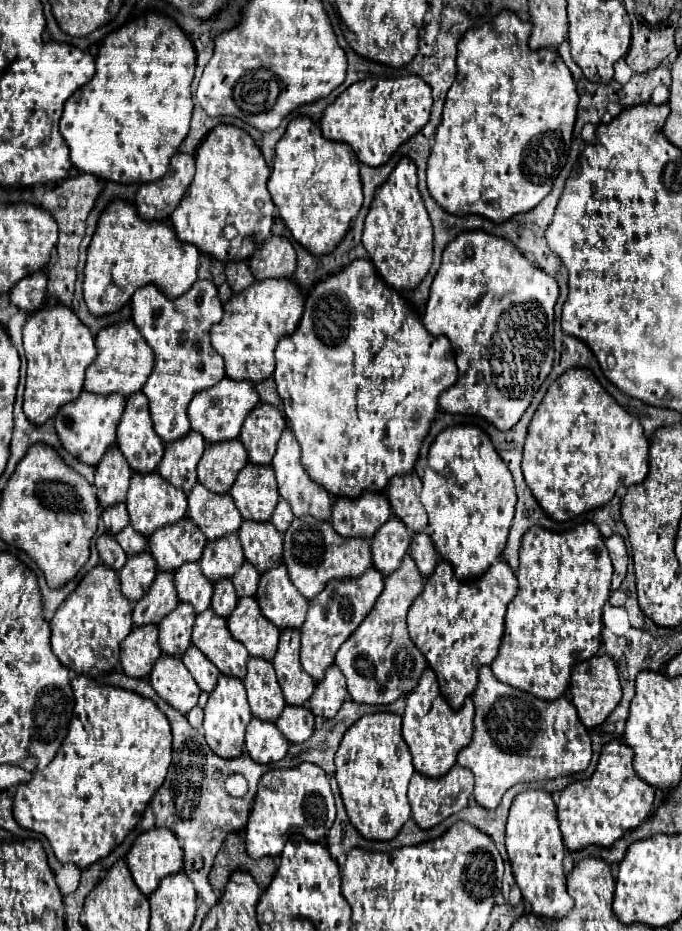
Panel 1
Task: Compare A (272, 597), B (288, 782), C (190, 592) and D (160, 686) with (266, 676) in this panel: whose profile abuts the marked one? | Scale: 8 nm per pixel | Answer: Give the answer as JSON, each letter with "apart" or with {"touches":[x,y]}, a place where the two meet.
{"A":"apart","B":"apart","C":"apart","D":"apart"}

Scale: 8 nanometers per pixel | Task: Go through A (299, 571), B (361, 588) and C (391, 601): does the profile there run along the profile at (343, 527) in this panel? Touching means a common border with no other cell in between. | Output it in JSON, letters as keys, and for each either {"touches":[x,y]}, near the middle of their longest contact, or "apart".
{"A":{"touches":[345,537]},"B":"apart","C":"apart"}

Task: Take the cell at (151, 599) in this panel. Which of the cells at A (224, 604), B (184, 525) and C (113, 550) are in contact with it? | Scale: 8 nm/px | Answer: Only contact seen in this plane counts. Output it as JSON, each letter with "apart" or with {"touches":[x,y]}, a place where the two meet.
{"A":"apart","B":{"touches":[166,570]},"C":"apart"}

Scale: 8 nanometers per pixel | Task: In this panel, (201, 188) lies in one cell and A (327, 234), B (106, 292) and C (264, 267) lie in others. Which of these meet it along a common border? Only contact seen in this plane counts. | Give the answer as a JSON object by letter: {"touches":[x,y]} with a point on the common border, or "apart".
{"A":{"touches":[269,191]},"B":{"touches":[179,238]},"C":{"touches":[258,246]}}

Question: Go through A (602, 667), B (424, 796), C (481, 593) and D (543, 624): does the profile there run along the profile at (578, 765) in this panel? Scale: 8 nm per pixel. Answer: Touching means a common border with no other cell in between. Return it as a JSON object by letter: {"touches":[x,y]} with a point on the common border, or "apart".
{"A":{"touches":[576,712]},"B":{"touches":[472,777]},"C":{"touches":[478,677]},"D":{"touches":[521,689]}}

